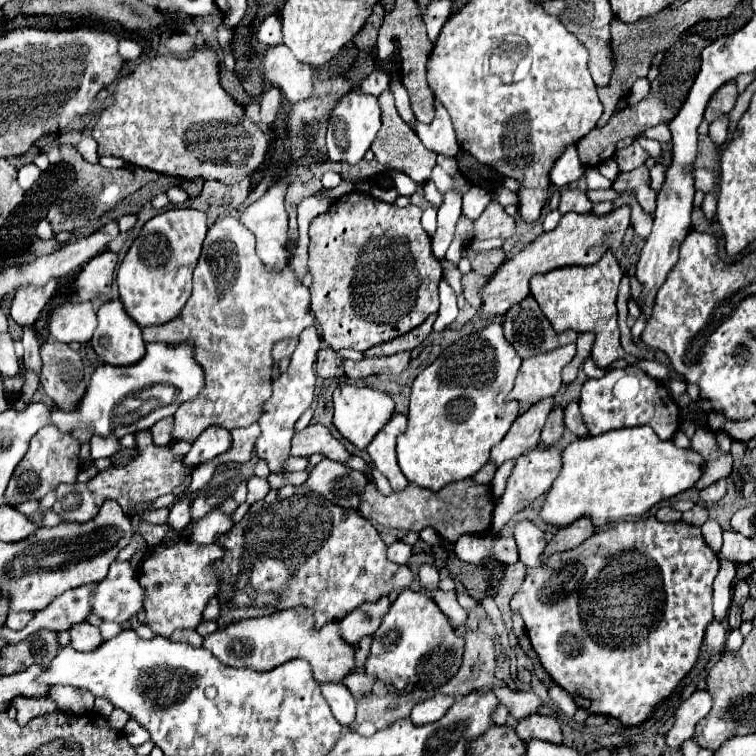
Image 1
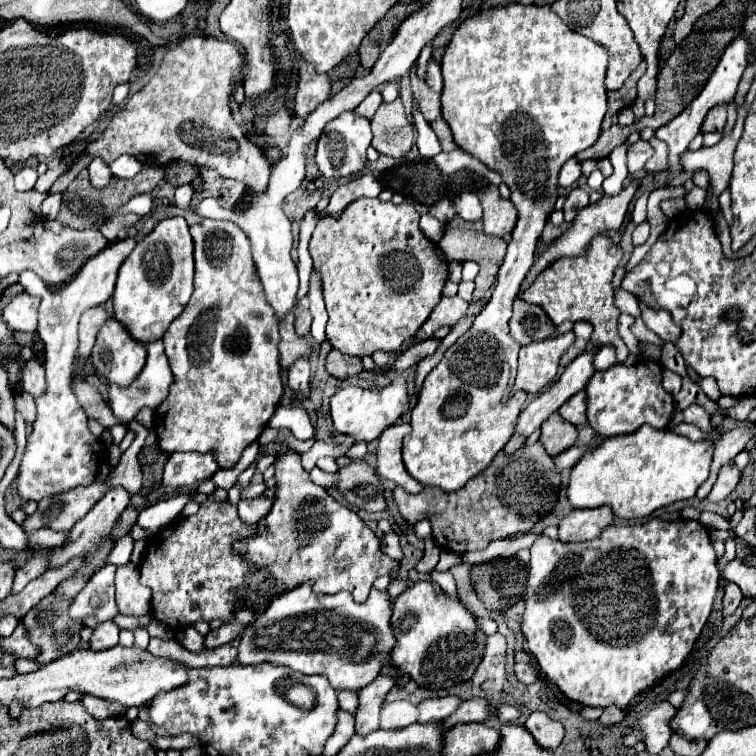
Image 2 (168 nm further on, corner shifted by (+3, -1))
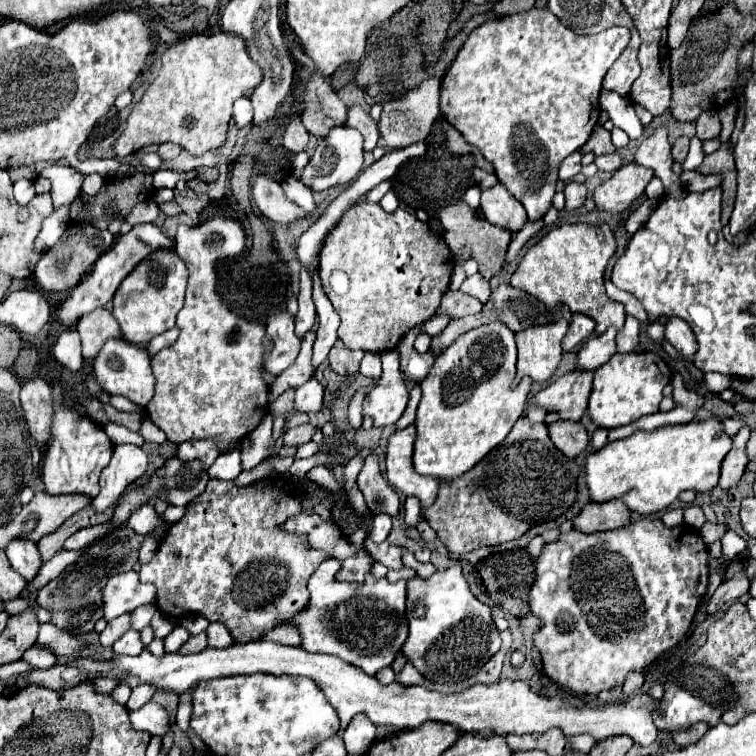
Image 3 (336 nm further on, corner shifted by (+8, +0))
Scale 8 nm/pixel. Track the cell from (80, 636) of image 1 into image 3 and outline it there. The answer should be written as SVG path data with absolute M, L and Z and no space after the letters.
M122 614L120 618L114 618L112 622L108 622L106 630L100 634L100 644L102 646L112 646L130 628L132 628L130 626L130 614Z

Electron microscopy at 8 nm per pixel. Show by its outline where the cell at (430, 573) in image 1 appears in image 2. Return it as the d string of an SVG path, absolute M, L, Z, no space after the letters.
M429 535L429 537L425 539L425 555L423 555L423 559L419 561L419 565L417 565L415 569L417 569L419 573L429 573L429 571L433 571L435 565L437 565L437 561L439 561L439 553L441 553L439 545L437 545L435 539Z

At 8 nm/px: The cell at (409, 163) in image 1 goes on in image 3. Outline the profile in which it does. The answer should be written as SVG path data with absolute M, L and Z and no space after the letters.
M424 82L416 90L408 92L404 98L384 104L384 112L380 120L380 136L384 144L392 150L426 140L428 134L432 132L432 124L438 118L438 114L440 114L440 84L436 82L436 86L434 84L430 86Z

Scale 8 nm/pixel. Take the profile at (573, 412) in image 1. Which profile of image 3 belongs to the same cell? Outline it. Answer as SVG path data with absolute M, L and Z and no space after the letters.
M572 370L570 374L560 376L556 382L540 390L530 402L540 404L542 408L556 410L564 420L578 422L588 406L588 394L592 390L592 370Z

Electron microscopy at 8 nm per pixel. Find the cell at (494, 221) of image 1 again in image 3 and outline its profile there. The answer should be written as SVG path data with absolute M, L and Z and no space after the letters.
M502 184L482 190L480 208L488 218L488 222L512 232L518 232L528 220L524 206Z

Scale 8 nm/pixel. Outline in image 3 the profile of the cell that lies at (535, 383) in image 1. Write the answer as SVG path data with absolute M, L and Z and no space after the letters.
M560 318L558 322L550 322L544 326L530 326L528 330L522 330L516 334L516 346L518 346L518 374L516 380L520 382L524 376L530 376L534 382L546 382L554 374L560 358L562 358L562 338L568 330L568 322Z

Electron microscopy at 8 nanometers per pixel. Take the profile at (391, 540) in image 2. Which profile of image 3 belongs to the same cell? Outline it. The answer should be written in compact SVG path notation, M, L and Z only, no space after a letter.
M376 514L372 518L372 530L370 530L370 538L374 542L384 542L390 534L392 528L392 518L388 514Z

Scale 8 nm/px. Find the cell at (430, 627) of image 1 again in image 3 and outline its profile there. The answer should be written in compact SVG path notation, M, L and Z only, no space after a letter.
M460 562L446 570L436 570L428 578L408 580L406 604L412 604L412 608L406 610L410 634L402 652L436 684L462 682L474 676L500 650L502 642L492 620L492 610L472 594Z

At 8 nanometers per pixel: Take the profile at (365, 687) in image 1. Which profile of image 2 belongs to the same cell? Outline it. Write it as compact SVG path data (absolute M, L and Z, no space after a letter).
M379 675L379 679L375 679L373 685L367 685L365 689L359 691L359 707L355 711L357 733L365 735L379 727L379 711L391 687L393 687L393 679Z

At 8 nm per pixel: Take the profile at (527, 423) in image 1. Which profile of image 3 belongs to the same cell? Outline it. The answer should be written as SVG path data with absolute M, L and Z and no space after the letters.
M608 328L600 336L592 336L586 340L582 350L578 352L578 366L582 370L596 370L602 364L606 364L618 350L616 350L616 328Z

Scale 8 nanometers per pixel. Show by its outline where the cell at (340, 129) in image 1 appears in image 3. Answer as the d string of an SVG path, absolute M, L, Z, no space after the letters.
M336 126L330 130L330 134L318 144L312 160L304 166L304 170L298 176L298 182L302 182L312 192L322 192L334 186L342 186L352 182L360 170L362 170L362 134L358 130L348 126Z

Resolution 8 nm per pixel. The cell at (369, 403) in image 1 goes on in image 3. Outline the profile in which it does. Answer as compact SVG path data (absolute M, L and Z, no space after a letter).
M386 350L382 354L382 370L382 378L364 398L364 416L372 416L376 428L392 426L408 406L398 350Z

